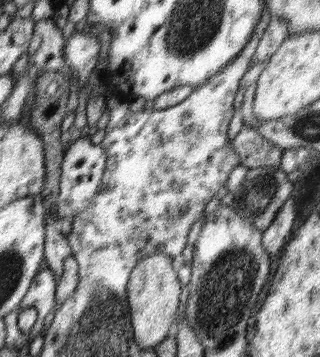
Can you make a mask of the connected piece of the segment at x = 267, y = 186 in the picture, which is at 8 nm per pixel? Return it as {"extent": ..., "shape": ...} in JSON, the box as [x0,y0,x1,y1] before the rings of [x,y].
{"extent":[233,167,293,230],"shape":[[[276,167],[250,168],[242,185],[233,193],[233,211],[248,221],[254,229],[266,230],[272,221],[275,220],[278,211],[282,209],[284,202],[291,196],[293,183],[288,181],[287,174]]]}

